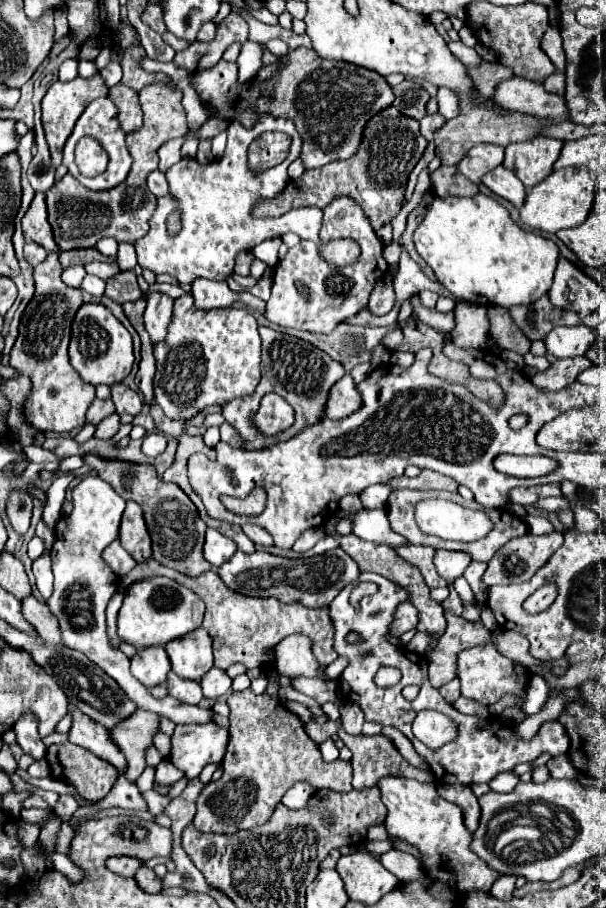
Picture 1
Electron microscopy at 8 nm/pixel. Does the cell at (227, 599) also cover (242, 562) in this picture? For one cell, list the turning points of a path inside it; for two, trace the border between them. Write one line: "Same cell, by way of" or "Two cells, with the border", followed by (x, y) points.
Two cells, with the border (216, 571), (220, 579), (230, 589), (236, 591), (236, 593), (257, 598), (273, 597), (278, 599), (280, 603), (301, 603), (303, 606), (310, 608)

